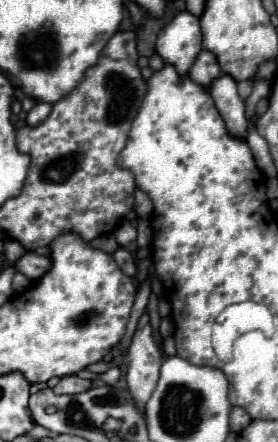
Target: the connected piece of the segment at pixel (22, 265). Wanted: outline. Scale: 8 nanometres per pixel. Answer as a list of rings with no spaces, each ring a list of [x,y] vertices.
[[[27,252],[19,262],[17,270],[23,272],[31,280],[39,280],[43,274],[51,270],[51,258],[49,256],[37,256],[35,252]]]

